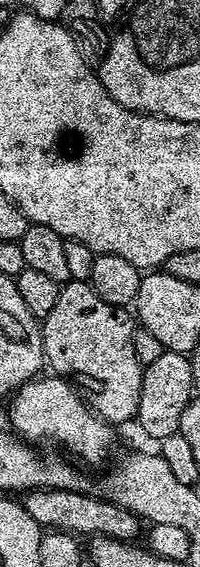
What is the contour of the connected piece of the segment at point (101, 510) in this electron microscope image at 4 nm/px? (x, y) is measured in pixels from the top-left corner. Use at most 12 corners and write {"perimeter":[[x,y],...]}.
{"perimeter":[[30,490],[27,516],[64,534],[133,542],[143,522],[104,496]]}

